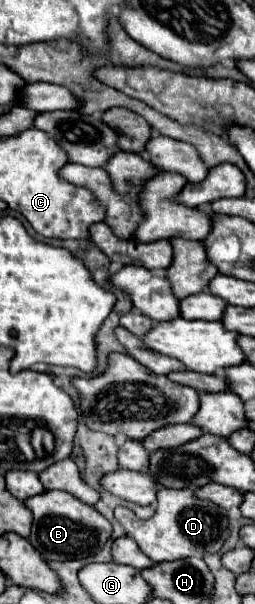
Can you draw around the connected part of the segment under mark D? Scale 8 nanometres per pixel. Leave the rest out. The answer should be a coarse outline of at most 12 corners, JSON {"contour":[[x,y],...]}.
{"contour":[[160,488],[156,512],[114,516],[152,562],[218,552],[228,516]]}

